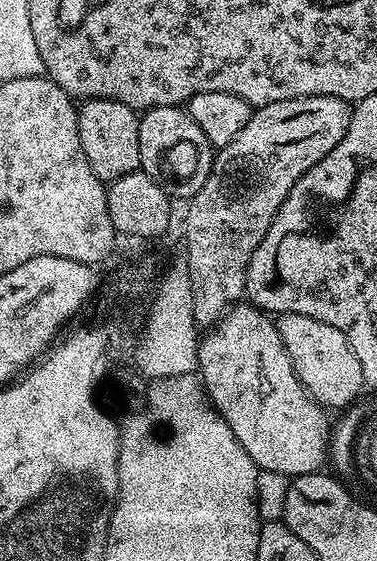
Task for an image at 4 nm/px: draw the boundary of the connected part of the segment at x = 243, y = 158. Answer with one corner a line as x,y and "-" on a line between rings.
332,96
289,98
266,104
252,111
249,122
241,126
241,134
237,134
229,146
214,153
209,178
205,178
205,186
201,186
201,190
190,197
189,206
188,262
196,325
218,324
232,305
244,299
247,267
253,250
257,250
261,238
265,238
269,226
275,221
275,215
287,201
296,182
310,168
317,166
317,162
321,162
321,158
325,158
325,154
329,154
337,142
341,142
345,130
349,130
352,111
348,101

